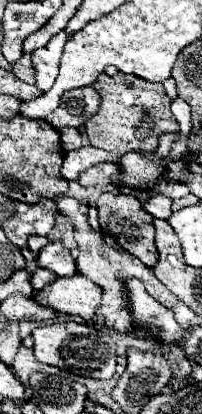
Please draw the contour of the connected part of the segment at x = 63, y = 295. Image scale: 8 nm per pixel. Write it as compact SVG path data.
M74 274L56 278L54 284L46 286L40 294L34 294L34 298L40 304L54 308L58 314L78 314L88 322L102 300L102 288L90 278Z

